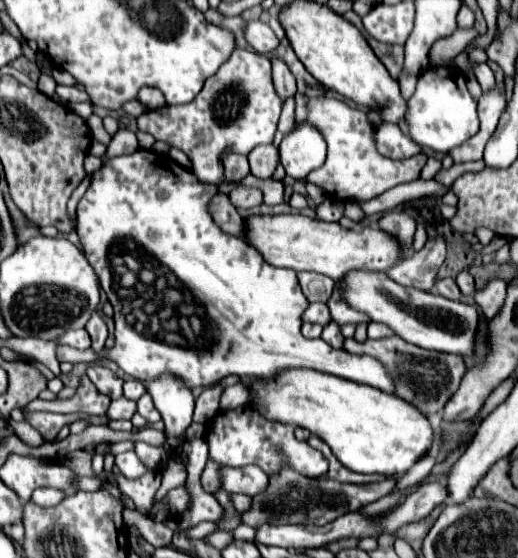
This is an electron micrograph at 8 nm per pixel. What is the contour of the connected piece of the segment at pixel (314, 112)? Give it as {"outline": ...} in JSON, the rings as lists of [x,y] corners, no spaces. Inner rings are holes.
{"outline":[[[328,97],[310,99],[308,107],[310,107],[308,121],[312,121],[312,125],[316,125],[320,133],[324,133],[324,139],[328,143],[328,155],[326,155],[326,163],[320,169],[312,171],[306,179],[322,187],[330,197],[338,201],[372,199],[400,183],[408,183],[420,177],[420,169],[426,163],[426,155],[418,153],[414,157],[400,161],[382,157],[374,147],[372,141],[374,129],[366,121],[366,113],[362,109],[352,109],[344,101],[328,99]]]}

